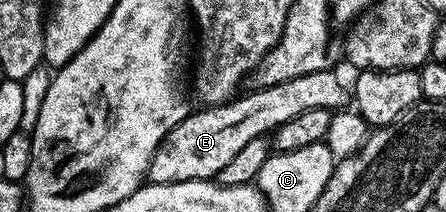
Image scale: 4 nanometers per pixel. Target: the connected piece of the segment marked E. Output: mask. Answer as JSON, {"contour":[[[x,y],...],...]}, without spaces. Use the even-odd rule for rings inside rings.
{"contour":[[[322,69],[309,75],[301,75],[297,79],[289,79],[280,85],[269,85],[258,91],[251,91],[255,93],[249,94],[244,101],[234,102],[236,117],[232,121],[229,114],[219,113],[223,111],[212,112],[215,113],[212,117],[206,117],[205,114],[195,113],[195,111],[188,112],[187,118],[177,123],[177,127],[173,127],[157,147],[151,166],[147,168],[146,180],[150,183],[177,183],[178,181],[206,181],[218,178],[221,167],[225,167],[225,163],[229,163],[229,159],[233,159],[233,155],[237,155],[237,151],[241,151],[241,147],[245,147],[245,143],[249,143],[254,137],[270,134],[286,121],[292,121],[297,115],[310,109],[342,110],[346,106],[343,105],[346,101],[348,104],[349,93],[348,90],[347,93],[343,90],[342,83],[334,77],[335,75],[332,70]]]}

